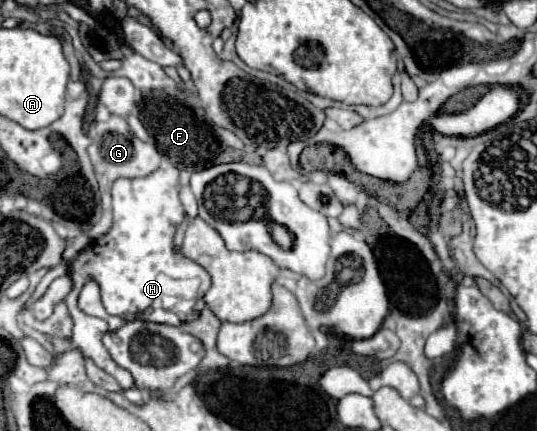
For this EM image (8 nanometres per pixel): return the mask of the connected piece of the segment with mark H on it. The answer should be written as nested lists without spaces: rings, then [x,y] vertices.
[[[163,166],[163,168],[157,168],[155,172],[151,172],[149,176],[143,176],[143,178],[119,178],[113,184],[111,196],[113,196],[113,226],[105,236],[93,240],[71,262],[69,270],[71,270],[73,290],[69,292],[65,302],[67,302],[69,312],[73,316],[73,342],[81,348],[97,348],[97,354],[83,354],[83,356],[93,360],[95,366],[99,366],[107,374],[111,374],[123,388],[133,388],[135,380],[131,378],[131,374],[125,368],[121,368],[119,364],[113,362],[113,358],[107,354],[107,350],[101,342],[101,336],[107,332],[107,322],[101,320],[101,318],[87,316],[77,306],[77,298],[79,298],[79,292],[85,286],[85,282],[89,278],[99,282],[101,296],[103,296],[103,306],[105,306],[107,314],[115,314],[115,316],[121,316],[123,320],[131,320],[131,318],[137,318],[143,310],[147,310],[147,320],[179,326],[185,320],[195,320],[197,318],[197,314],[205,306],[203,304],[203,294],[209,288],[211,278],[199,264],[195,264],[189,258],[183,258],[181,254],[173,252],[175,226],[183,222],[183,206],[181,206],[181,200],[179,200],[179,170],[177,168]]]

